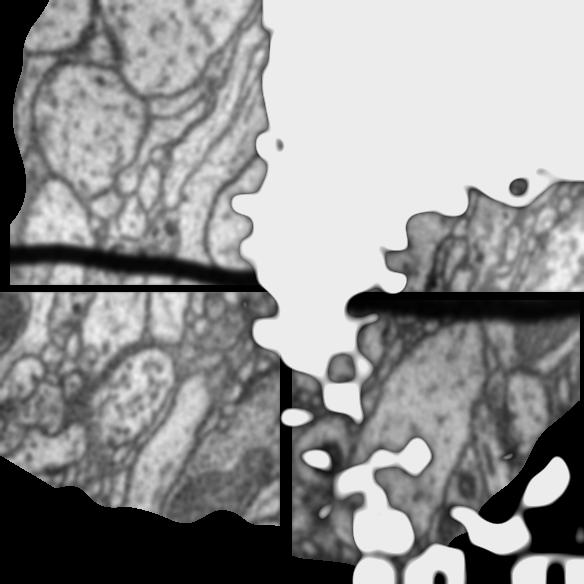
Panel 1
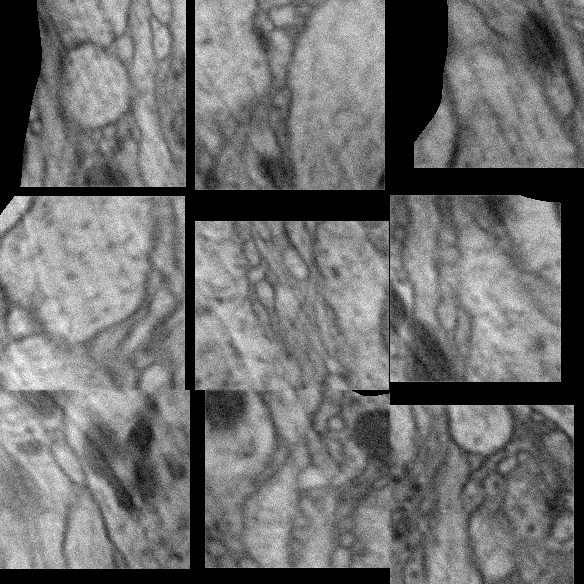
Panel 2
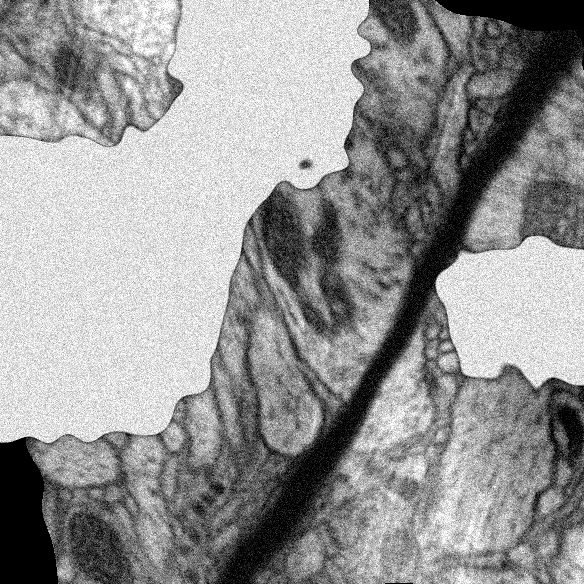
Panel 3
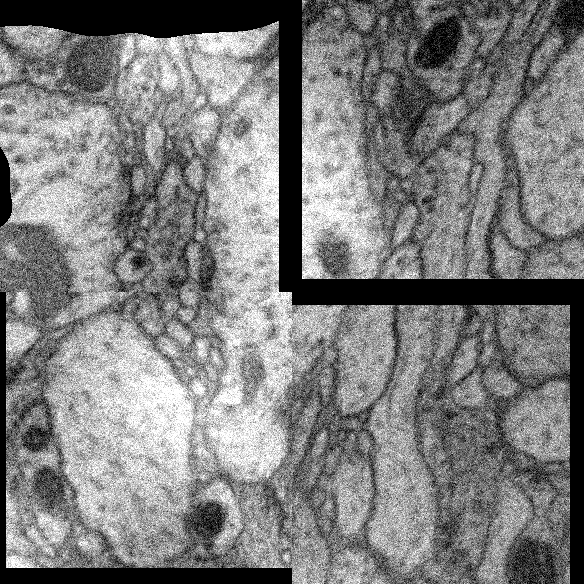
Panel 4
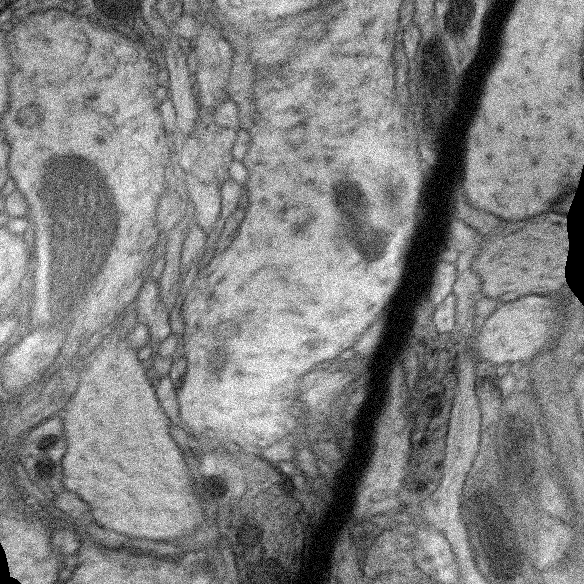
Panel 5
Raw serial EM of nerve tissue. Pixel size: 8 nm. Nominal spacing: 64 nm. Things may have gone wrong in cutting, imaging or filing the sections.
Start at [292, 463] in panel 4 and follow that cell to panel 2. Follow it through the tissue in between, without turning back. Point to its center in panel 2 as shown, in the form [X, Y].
[556, 445]

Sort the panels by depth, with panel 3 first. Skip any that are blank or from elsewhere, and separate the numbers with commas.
3, 2, 5, 1, 4

